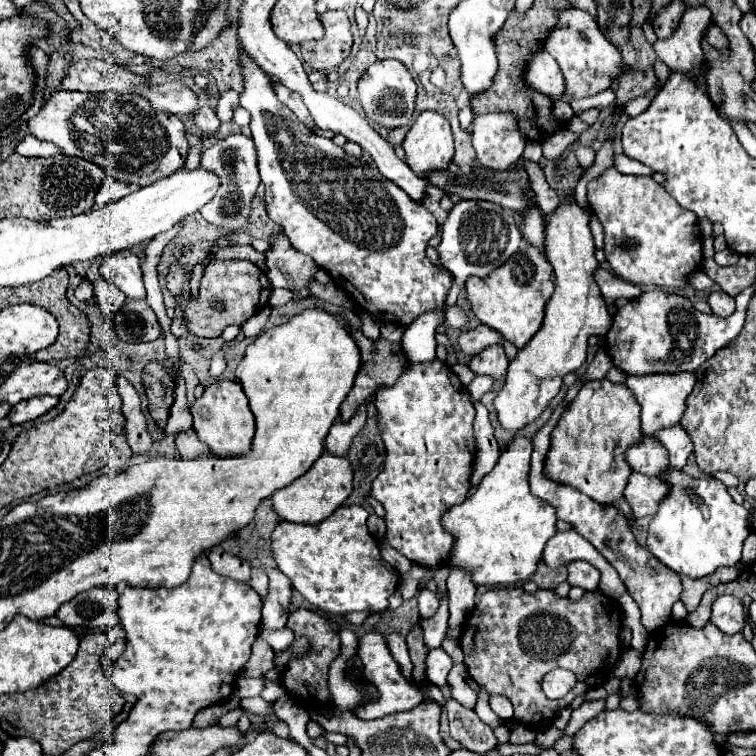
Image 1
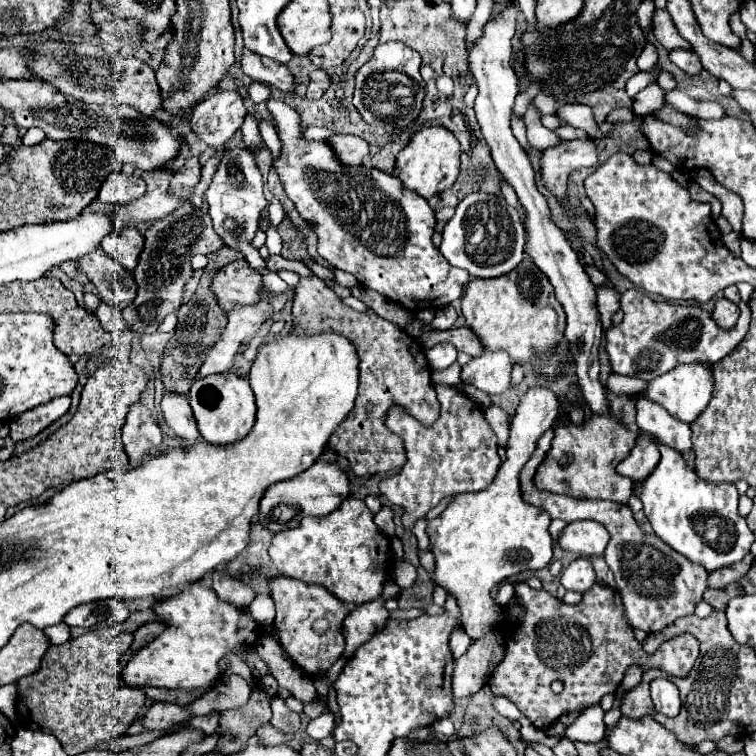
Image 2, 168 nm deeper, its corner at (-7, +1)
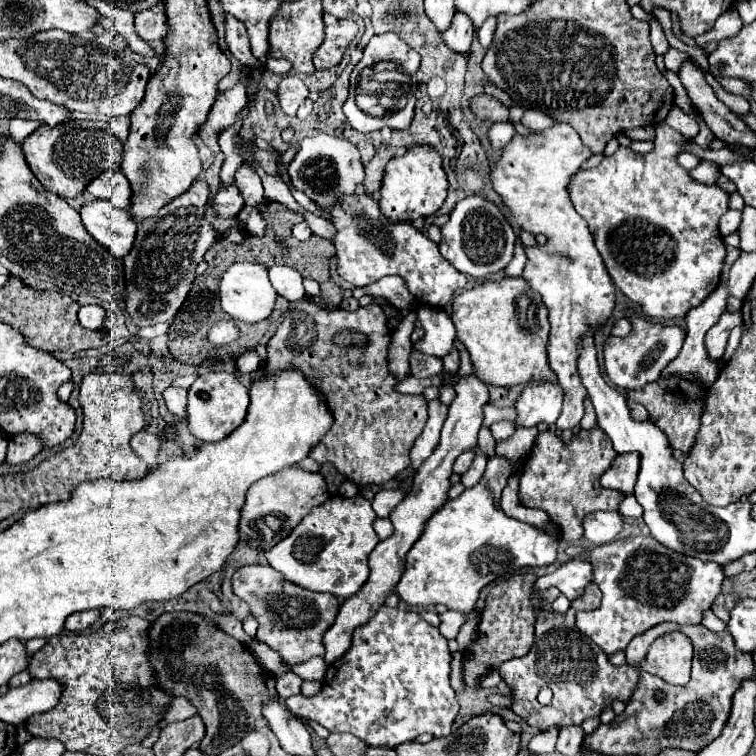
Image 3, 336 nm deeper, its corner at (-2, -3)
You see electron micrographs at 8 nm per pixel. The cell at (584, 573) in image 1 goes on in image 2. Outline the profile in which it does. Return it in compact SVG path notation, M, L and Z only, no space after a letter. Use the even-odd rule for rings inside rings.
M579 557L569 567L565 573L561 573L561 585L569 591L579 591L585 593L595 585L595 569L587 557Z

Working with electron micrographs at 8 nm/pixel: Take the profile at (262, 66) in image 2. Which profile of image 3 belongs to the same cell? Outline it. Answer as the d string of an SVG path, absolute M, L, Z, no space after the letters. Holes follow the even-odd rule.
M224 13L224 27L226 27L226 45L230 49L230 53L248 67L256 67L258 59L254 59L254 55L250 53L250 41L248 41L248 33L246 27L242 27L242 21L234 19L234 15Z

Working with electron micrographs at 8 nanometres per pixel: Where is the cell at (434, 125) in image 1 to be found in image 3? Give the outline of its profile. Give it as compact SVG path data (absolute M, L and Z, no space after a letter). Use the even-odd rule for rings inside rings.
M418 145L406 151L404 157L394 157L384 171L382 187L380 187L380 211L390 223L412 223L420 217L434 215L444 199L446 199L446 173L442 169L442 159L440 155L428 147L428 145Z

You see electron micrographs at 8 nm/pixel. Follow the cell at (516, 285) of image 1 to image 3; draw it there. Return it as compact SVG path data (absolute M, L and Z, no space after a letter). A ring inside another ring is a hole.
M498 277L496 281L484 281L482 285L460 293L452 303L452 323L456 327L456 339L466 347L474 367L474 375L490 387L510 389L514 385L540 383L554 377L546 353L546 341L550 333L548 309L542 303L540 295L524 289L524 285L526 281L522 281L522 277Z

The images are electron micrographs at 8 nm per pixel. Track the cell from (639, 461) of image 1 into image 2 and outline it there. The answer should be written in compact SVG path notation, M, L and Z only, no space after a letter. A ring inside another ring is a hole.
M641 433L631 453L617 465L617 471L633 481L643 481L659 463L659 447L649 433Z

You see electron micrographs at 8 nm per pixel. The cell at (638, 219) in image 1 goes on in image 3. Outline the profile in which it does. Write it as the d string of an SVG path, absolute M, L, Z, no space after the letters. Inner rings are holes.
M658 123L652 151L636 153L630 147L618 147L616 153L604 155L598 167L574 173L568 185L574 209L588 223L596 249L602 255L614 285L636 303L646 317L686 317L686 313L700 305L720 283L726 249L718 231L718 219L728 211L730 197L718 185L694 181L690 173L678 165L676 159L688 143L690 139L666 123Z

